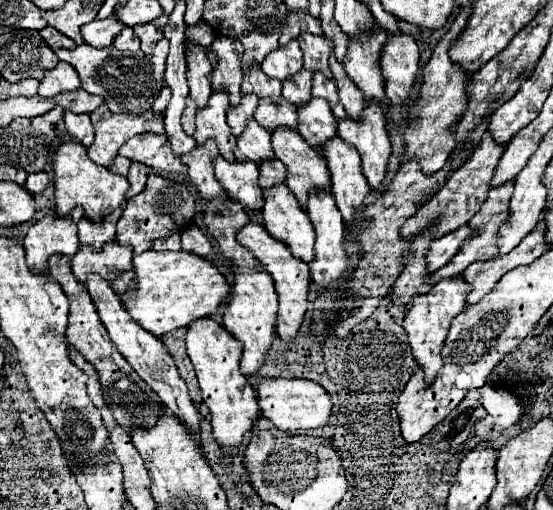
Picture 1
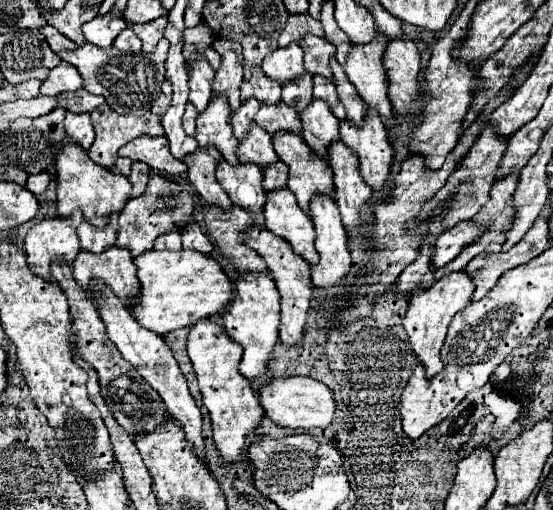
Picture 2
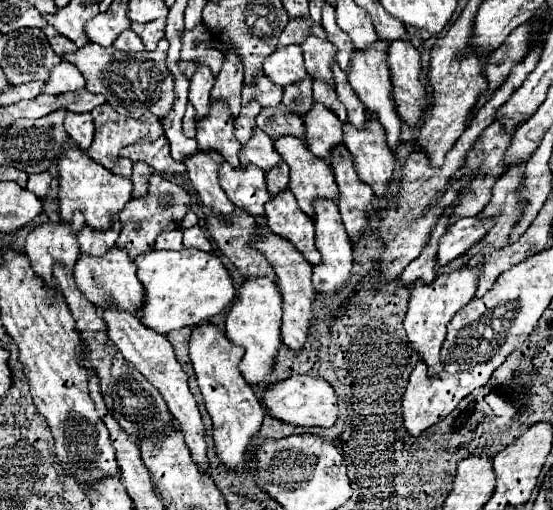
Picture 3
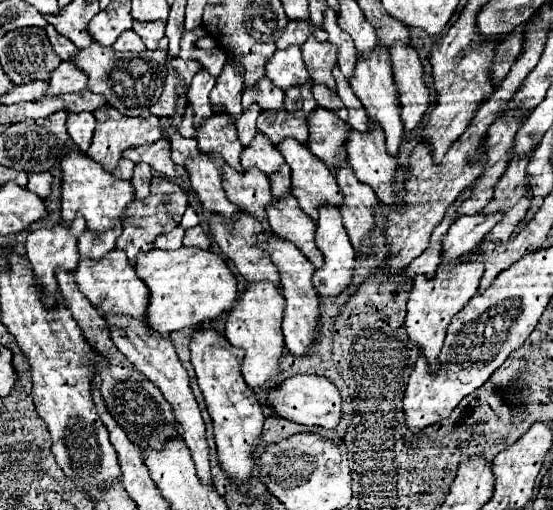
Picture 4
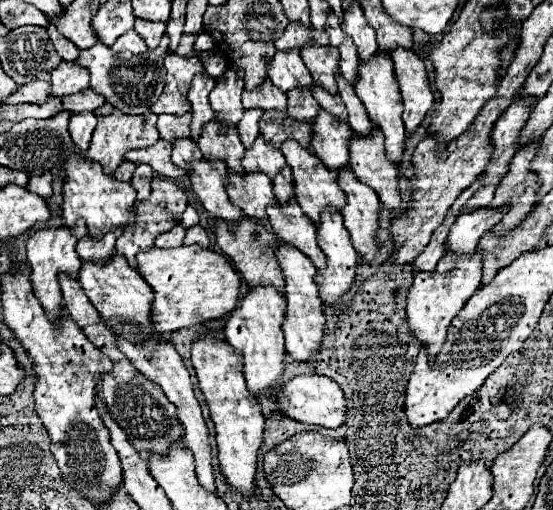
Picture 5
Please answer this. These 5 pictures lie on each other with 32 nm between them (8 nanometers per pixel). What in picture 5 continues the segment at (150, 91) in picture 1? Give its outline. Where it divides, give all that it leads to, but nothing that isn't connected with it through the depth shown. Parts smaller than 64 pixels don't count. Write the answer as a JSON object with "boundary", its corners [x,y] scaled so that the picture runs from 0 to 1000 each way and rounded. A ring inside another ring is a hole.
{"boundary":[[[304,67],[293,71],[289,90],[282,98],[268,98],[264,106],[242,110],[242,106],[210,106],[192,86],[174,86],[159,98],[145,98],[141,125],[163,137],[163,173],[170,173],[174,184],[184,184],[206,212],[221,216],[224,224],[260,224],[293,184],[297,176],[297,110],[304,106]]]}

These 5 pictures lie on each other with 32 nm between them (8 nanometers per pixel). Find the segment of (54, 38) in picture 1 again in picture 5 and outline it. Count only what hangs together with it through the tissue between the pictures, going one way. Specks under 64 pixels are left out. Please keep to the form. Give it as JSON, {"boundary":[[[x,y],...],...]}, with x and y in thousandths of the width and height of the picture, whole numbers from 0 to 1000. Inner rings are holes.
{"boundary":[[[87,47],[87,67],[90,67],[90,78],[94,78],[94,86],[98,86],[98,94],[105,98],[105,106],[116,114],[116,118],[137,118],[137,110],[145,106],[145,98],[123,78],[123,75],[116,75],[105,59],[101,59],[101,51],[98,47]]]}

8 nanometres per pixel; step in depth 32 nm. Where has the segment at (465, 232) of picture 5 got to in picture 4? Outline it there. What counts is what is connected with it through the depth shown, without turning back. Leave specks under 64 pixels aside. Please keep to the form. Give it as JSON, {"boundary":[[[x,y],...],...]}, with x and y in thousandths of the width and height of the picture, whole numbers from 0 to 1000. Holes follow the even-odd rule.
{"boundary":[[[864,416],[857,424],[828,424],[810,459],[799,471],[799,510],[825,510],[825,502],[854,498],[897,435],[904,435],[904,416]]]}

